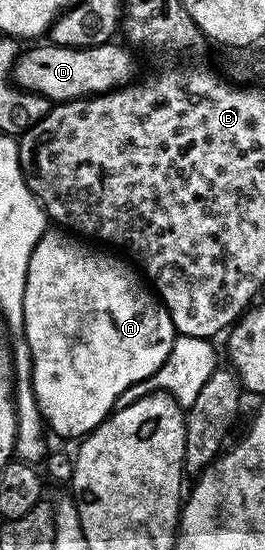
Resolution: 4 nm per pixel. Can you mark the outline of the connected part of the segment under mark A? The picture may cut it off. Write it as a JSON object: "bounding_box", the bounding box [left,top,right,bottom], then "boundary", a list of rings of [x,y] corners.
{"bounding_box":[21,228,177,440],"boundary":[[[62,228],[44,230],[42,240],[36,244],[29,256],[21,321],[23,321],[23,334],[27,337],[27,346],[31,349],[31,390],[35,393],[36,400],[39,401],[37,409],[42,414],[43,421],[49,427],[52,435],[54,435],[53,433],[60,434],[63,438],[75,438],[74,440],[82,439],[90,434],[92,430],[97,429],[116,409],[117,403],[120,401],[118,398],[130,386],[135,386],[138,382],[146,383],[151,379],[165,364],[165,360],[169,356],[177,337],[175,325],[169,316],[167,307],[159,301],[158,294],[144,281],[140,271],[126,257],[120,256],[115,252],[108,252],[103,248],[96,248],[94,245],[84,241],[82,237],[72,236]]]}

